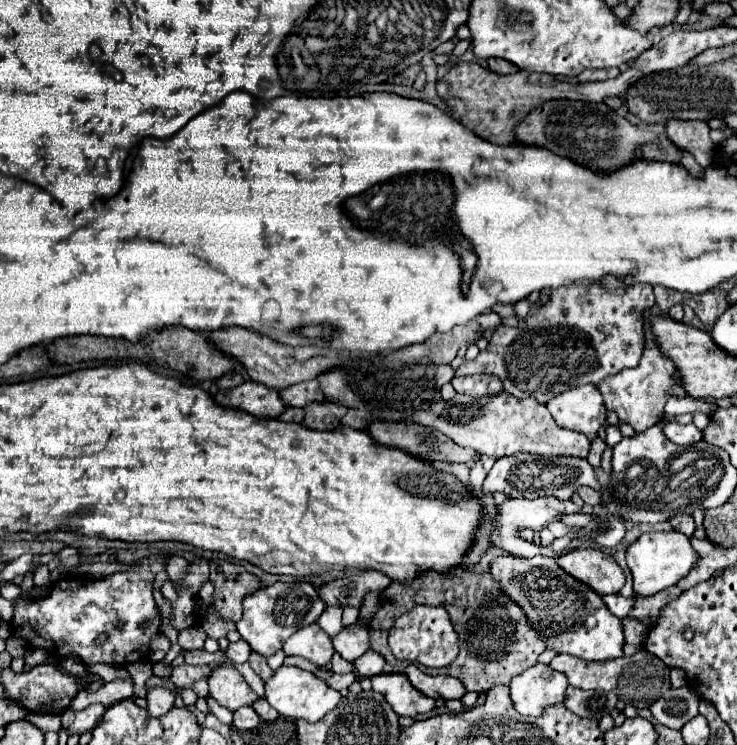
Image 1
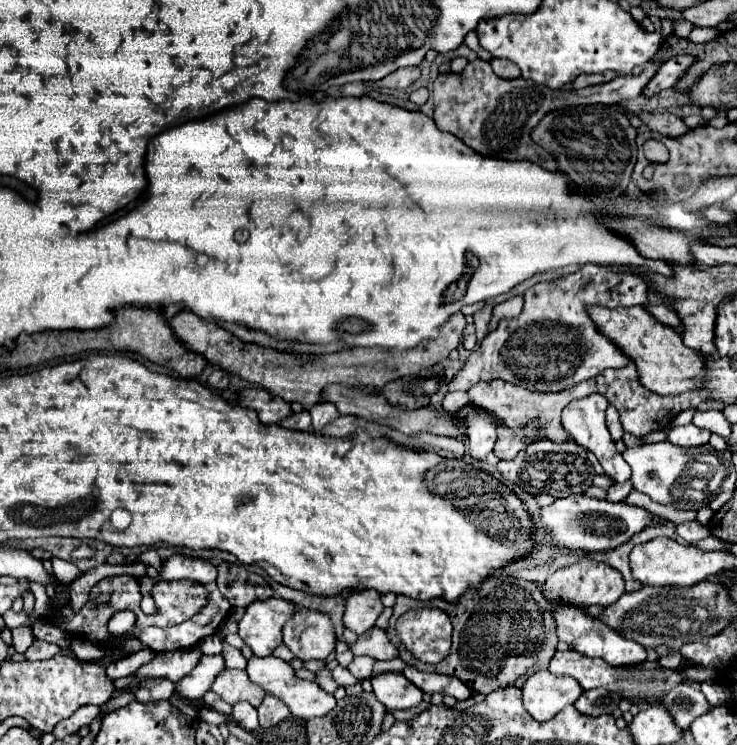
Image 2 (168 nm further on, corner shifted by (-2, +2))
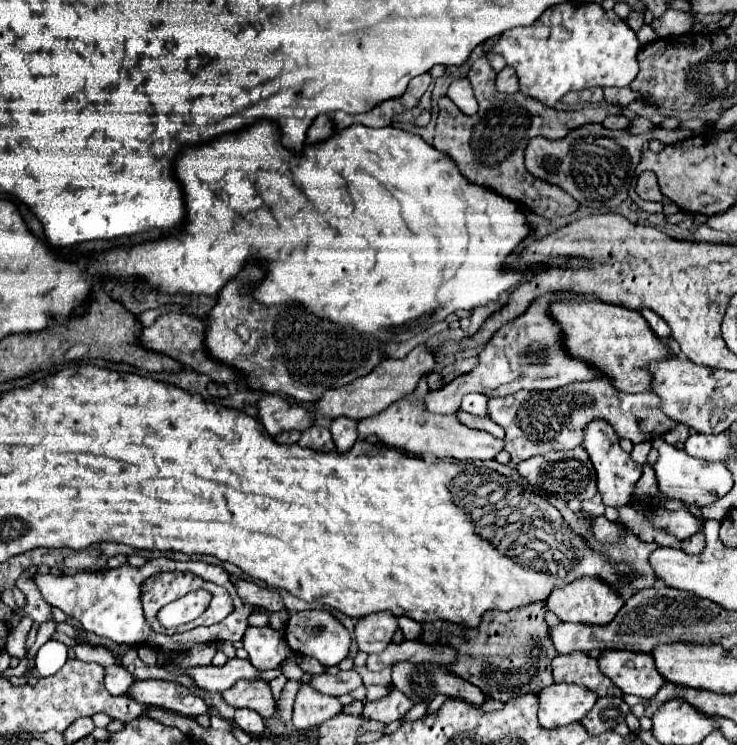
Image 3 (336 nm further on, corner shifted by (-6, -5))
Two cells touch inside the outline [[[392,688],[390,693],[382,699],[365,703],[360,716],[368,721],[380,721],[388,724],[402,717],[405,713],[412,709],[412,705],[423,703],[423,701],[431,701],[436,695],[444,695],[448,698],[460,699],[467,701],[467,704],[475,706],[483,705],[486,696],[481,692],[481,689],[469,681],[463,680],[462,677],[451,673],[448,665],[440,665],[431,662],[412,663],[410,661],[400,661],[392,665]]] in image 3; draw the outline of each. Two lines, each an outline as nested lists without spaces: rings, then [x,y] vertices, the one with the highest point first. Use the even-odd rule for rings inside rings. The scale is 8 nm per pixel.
[[[400,661],[392,665],[392,688],[399,689],[406,697],[413,702],[423,703],[423,701],[431,701],[436,695],[444,695],[448,698],[460,699],[467,701],[467,704],[475,706],[483,705],[486,696],[481,692],[481,689],[469,681],[463,680],[462,677],[451,673],[448,665],[440,665],[431,662],[412,663],[410,661]]]
[[[390,689],[390,693],[386,697],[365,703],[360,716],[368,721],[380,721],[388,724],[409,712],[412,709],[412,705],[414,705],[413,702],[399,689]]]

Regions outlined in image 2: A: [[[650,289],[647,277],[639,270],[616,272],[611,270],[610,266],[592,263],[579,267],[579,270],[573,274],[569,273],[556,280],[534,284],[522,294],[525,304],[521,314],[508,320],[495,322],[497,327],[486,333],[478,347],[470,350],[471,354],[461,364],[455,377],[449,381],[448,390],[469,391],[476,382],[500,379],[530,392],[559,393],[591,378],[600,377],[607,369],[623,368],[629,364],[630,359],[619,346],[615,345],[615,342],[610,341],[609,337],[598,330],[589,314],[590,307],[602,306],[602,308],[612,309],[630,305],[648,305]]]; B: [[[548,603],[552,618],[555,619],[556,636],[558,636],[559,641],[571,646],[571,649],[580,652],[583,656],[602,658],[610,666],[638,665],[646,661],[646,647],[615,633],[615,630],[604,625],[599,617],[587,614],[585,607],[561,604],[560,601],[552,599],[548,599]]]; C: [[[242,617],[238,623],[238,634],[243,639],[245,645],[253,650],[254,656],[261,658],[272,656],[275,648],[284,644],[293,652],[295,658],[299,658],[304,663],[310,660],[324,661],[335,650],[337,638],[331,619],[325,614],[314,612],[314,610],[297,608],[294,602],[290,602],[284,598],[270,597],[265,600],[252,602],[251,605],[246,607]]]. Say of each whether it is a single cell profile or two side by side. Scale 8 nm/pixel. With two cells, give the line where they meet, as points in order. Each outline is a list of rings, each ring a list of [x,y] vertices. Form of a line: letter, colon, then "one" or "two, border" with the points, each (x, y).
A: one
B: one
C: two, border (297, 608), (293, 616), (282, 628), (283, 643)

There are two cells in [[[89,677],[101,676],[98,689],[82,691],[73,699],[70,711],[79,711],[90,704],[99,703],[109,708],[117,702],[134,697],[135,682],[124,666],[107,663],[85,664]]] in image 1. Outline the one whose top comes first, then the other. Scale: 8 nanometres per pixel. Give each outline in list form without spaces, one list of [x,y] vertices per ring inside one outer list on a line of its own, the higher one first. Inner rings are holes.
[[[107,663],[85,664],[85,670],[87,670],[89,677],[95,677],[93,674],[101,676],[103,679],[99,680],[104,683],[130,677],[130,673],[127,672],[124,666],[115,666]]]
[[[131,677],[112,680],[107,683],[101,682],[98,689],[79,692],[79,695],[73,699],[70,711],[79,711],[95,703],[109,708],[117,702],[133,698],[134,689],[135,682]]]

